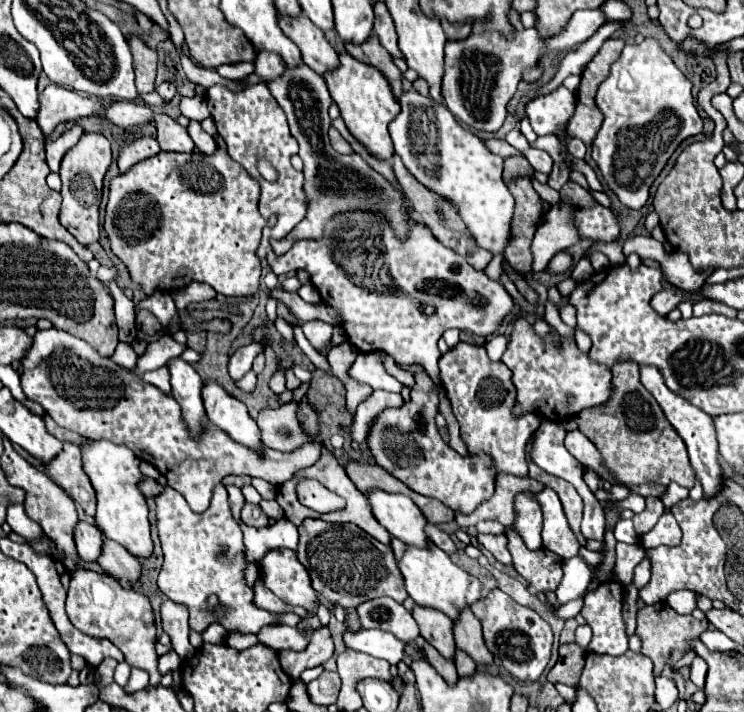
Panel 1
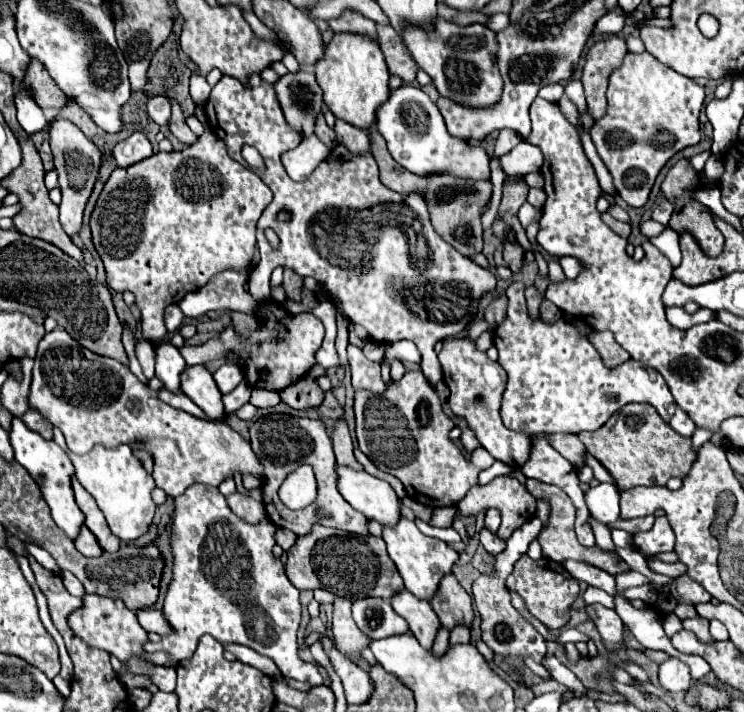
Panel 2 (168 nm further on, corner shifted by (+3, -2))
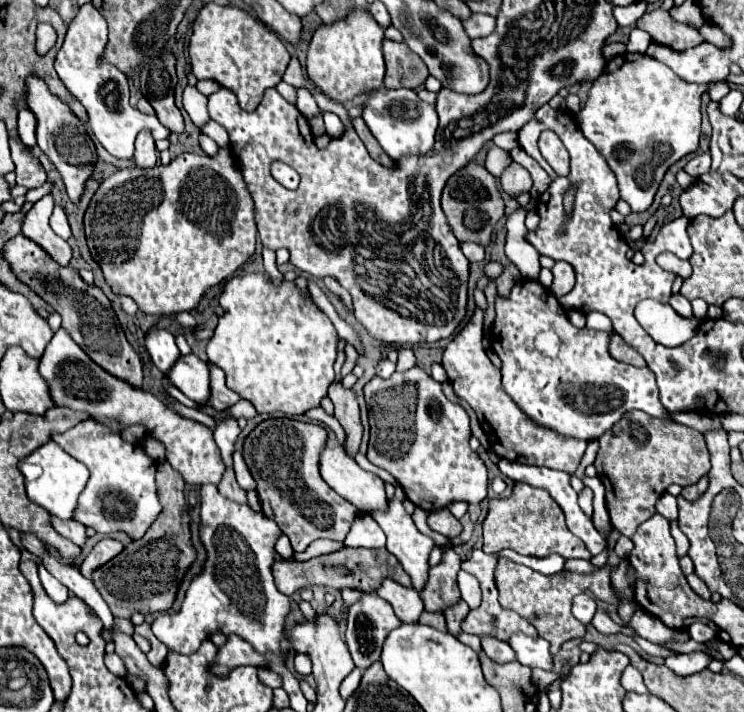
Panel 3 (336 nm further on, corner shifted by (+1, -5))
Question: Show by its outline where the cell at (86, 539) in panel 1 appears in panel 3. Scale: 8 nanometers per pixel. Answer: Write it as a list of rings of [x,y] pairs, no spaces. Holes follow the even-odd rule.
[[[49,441],[35,453],[31,453],[31,457],[23,459],[19,469],[24,476],[26,493],[31,501],[45,507],[59,519],[71,519],[77,507],[77,499],[89,481],[89,469],[83,463],[67,455],[57,443]]]

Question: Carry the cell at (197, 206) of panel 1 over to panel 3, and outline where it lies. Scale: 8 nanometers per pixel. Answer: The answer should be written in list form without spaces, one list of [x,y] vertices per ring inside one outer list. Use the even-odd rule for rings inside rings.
[[[223,147],[215,157],[201,157],[195,153],[183,153],[177,159],[173,159],[169,165],[157,165],[153,169],[119,169],[111,177],[103,179],[95,195],[91,197],[91,203],[85,211],[85,235],[87,235],[87,245],[91,251],[91,257],[97,261],[101,267],[105,281],[117,295],[129,295],[143,313],[149,315],[165,315],[165,313],[181,313],[181,311],[193,311],[199,303],[201,297],[217,283],[223,279],[231,277],[253,253],[255,253],[255,237],[257,237],[257,227],[253,219],[253,199],[243,183],[243,175],[239,175],[239,167],[233,163],[229,149]]]

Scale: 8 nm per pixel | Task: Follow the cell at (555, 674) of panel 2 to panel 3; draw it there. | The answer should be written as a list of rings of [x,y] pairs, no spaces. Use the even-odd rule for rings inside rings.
[[[517,631],[517,633],[511,633],[507,643],[515,651],[515,657],[521,665],[551,671],[553,659],[551,659],[551,653],[549,653],[549,643],[545,639],[541,639],[541,637],[535,639],[531,635]]]

